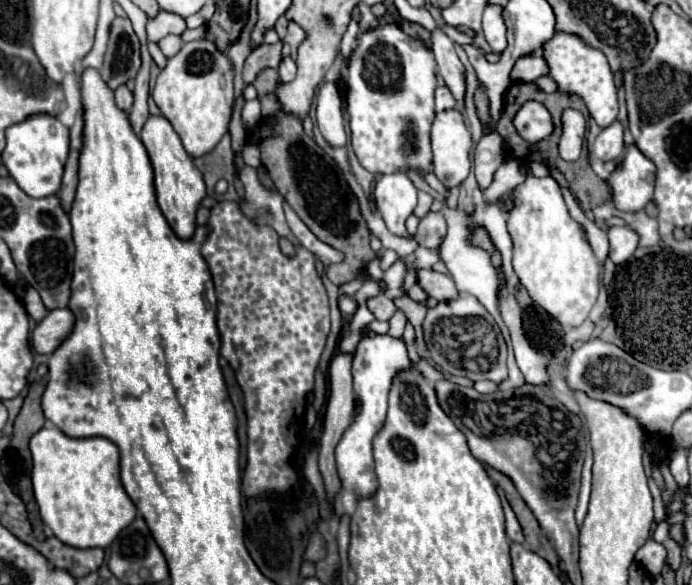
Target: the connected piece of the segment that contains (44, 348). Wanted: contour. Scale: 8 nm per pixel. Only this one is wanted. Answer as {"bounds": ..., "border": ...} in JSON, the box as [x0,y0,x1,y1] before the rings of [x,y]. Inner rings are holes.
{"bounds":[32,309,74,355],"border":[[[52,309],[32,331],[32,347],[36,353],[50,355],[70,333],[74,327],[74,313],[64,309]]]}

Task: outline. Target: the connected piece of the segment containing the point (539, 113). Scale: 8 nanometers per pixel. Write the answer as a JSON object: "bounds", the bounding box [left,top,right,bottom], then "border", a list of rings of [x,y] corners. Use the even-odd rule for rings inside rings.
{"bounds":[514,101,552,143],"border":[[[528,101],[514,117],[514,127],[520,131],[524,139],[536,143],[546,139],[552,133],[552,117],[542,103]]]}

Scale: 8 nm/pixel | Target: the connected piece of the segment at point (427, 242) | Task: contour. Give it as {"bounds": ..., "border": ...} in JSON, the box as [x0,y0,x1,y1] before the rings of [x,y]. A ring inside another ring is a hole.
{"bounds":[414,213,446,249],"border":[[[428,213],[420,221],[414,239],[416,239],[416,243],[420,247],[438,249],[440,243],[444,241],[444,235],[446,235],[446,219],[444,219],[444,215],[442,213]]]}

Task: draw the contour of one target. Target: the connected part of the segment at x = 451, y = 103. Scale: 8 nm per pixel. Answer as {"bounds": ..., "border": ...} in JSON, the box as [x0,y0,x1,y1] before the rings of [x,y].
{"bounds":[436,85,458,111],"border":[[[446,85],[436,89],[436,111],[444,111],[444,109],[454,109],[458,103],[454,99],[454,95],[450,93],[450,89]]]}

